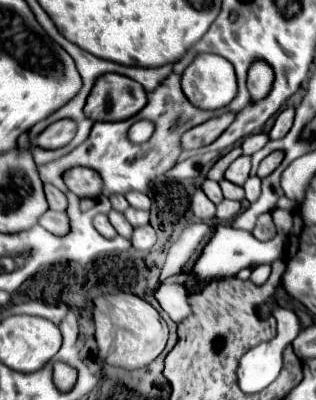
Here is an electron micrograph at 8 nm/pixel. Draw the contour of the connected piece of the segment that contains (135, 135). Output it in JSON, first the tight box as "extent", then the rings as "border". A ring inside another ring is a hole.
{"extent":[128,121,154,143],"border":[[[136,121],[130,129],[128,129],[128,139],[132,143],[144,143],[154,131],[154,125],[150,121]]]}

